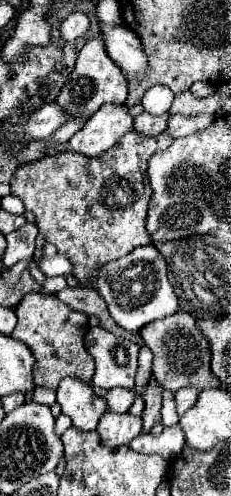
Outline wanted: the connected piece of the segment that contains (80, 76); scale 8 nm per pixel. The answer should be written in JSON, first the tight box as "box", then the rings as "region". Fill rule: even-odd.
{"box":[55,35,127,119],"region":[[[97,35],[97,37],[89,39],[85,43],[85,47],[79,51],[75,69],[69,75],[67,83],[63,85],[55,103],[61,107],[61,111],[69,111],[69,117],[73,115],[73,117],[89,119],[101,105],[105,105],[105,103],[125,105],[125,99],[127,99],[127,81],[125,81],[121,69],[105,53],[101,35]]]}

